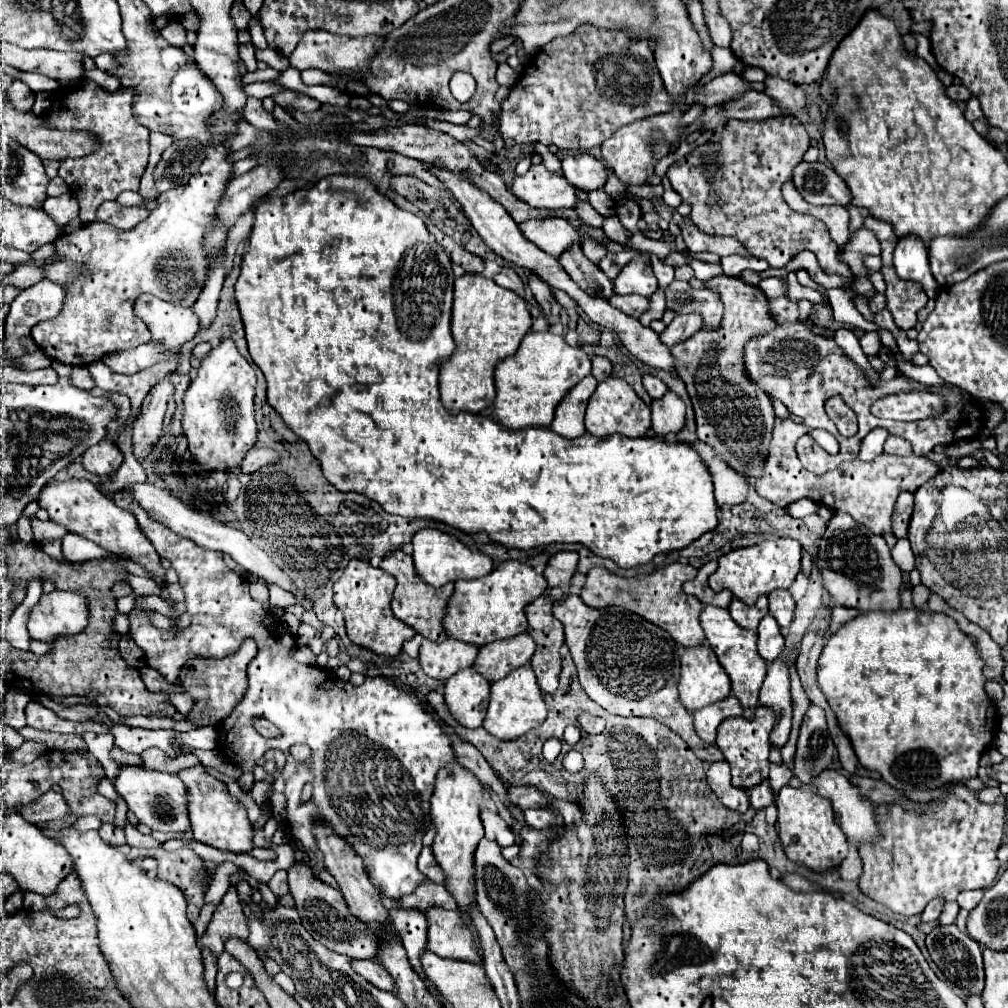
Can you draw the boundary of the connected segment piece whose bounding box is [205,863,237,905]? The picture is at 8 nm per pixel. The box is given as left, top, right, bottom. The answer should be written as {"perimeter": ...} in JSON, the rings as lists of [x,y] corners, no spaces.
{"perimeter":[[[223,863],[217,867],[215,875],[213,875],[213,881],[209,885],[209,889],[205,891],[205,897],[213,897],[213,903],[217,905],[221,901],[221,897],[227,893],[227,887],[229,887],[229,875],[233,875],[237,871],[237,867],[233,863]]]}

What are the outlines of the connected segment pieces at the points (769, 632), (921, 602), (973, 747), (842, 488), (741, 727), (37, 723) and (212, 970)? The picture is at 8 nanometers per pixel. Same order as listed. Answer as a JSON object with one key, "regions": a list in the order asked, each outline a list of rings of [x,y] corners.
{"regions":[[[[769,615],[761,621],[759,629],[759,655],[765,659],[765,661],[775,661],[781,653],[783,653],[783,647],[785,647],[785,639],[779,631],[779,625],[777,621]]],[[[923,583],[913,587],[913,603],[915,603],[915,607],[925,607],[929,597],[931,597],[931,591]]],[[[899,609],[893,613],[873,611],[873,613],[857,615],[855,619],[845,623],[835,635],[831,635],[827,639],[827,645],[825,645],[825,649],[819,657],[819,665],[817,665],[817,685],[823,691],[823,695],[827,697],[833,713],[837,715],[839,727],[849,737],[849,741],[855,749],[855,755],[865,769],[879,771],[883,781],[889,783],[891,787],[895,787],[897,791],[931,791],[931,789],[947,785],[949,781],[953,783],[953,781],[965,781],[965,779],[977,777],[979,759],[981,759],[983,751],[991,745],[991,741],[997,733],[997,713],[983,689],[987,679],[983,677],[981,669],[983,669],[983,663],[981,663],[981,657],[977,657],[975,643],[971,641],[971,637],[967,637],[957,627],[957,623],[951,617],[947,617],[943,613],[923,613],[917,609]]],[[[775,419],[771,455],[765,463],[765,475],[755,481],[755,491],[779,507],[787,507],[797,499],[811,499],[815,503],[827,505],[829,509],[845,511],[873,533],[885,535],[891,533],[891,513],[897,495],[901,491],[915,493],[939,471],[937,463],[927,461],[925,457],[899,457],[881,453],[869,463],[861,459],[843,461],[837,469],[827,471],[823,475],[815,475],[801,465],[795,453],[795,443],[799,439],[799,433],[803,433],[803,427],[805,425],[795,425],[793,421]]],[[[757,707],[755,719],[747,721],[743,717],[733,717],[725,719],[719,729],[717,729],[717,747],[725,755],[727,763],[731,765],[731,775],[733,775],[733,785],[739,789],[751,789],[765,781],[769,777],[769,733],[775,725],[775,717],[771,709]]],[[[29,701],[25,707],[27,725],[39,731],[57,731],[57,733],[83,733],[83,731],[95,731],[95,733],[107,733],[107,727],[99,723],[71,723],[61,717],[55,717],[51,709],[45,709],[39,701]]],[[[207,949],[203,951],[203,961],[205,961],[205,981],[209,991],[215,991],[215,973],[217,973],[217,957]]]]}

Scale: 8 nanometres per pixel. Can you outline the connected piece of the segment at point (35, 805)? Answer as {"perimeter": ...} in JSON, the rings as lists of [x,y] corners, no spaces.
{"perimeter":[[[53,789],[43,793],[39,799],[17,807],[15,811],[23,819],[31,821],[33,825],[41,825],[41,823],[47,823],[47,821],[57,821],[57,819],[63,819],[63,817],[69,815],[69,809],[67,809],[67,803],[65,803],[63,795],[53,791]]]}

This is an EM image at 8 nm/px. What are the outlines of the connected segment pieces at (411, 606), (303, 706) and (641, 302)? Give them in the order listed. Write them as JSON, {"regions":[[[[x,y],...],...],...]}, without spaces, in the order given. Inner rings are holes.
{"regions":[[[[393,551],[389,557],[383,557],[379,567],[397,579],[397,589],[395,589],[393,603],[391,603],[395,619],[413,627],[419,635],[423,635],[431,641],[445,641],[447,635],[445,635],[441,621],[443,621],[443,615],[445,615],[445,605],[447,605],[447,601],[453,593],[453,583],[447,583],[441,589],[425,585],[421,581],[421,577],[417,575],[415,567],[413,567],[413,559],[409,555],[405,555],[403,551]]],[[[135,501],[135,519],[139,523],[139,529],[143,535],[153,543],[157,555],[161,559],[169,559],[173,569],[179,575],[179,583],[185,591],[185,603],[187,613],[191,615],[191,625],[187,629],[181,629],[179,633],[173,633],[169,629],[155,629],[149,625],[149,611],[141,613],[133,609],[129,613],[131,619],[131,637],[135,643],[147,653],[145,663],[153,669],[157,669],[169,683],[179,681],[179,671],[185,667],[185,663],[193,657],[215,657],[221,659],[225,655],[233,655],[245,639],[253,639],[259,647],[257,657],[250,662],[247,668],[248,688],[241,703],[233,709],[227,719],[221,721],[223,727],[219,727],[219,745],[217,753],[229,761],[235,761],[243,771],[255,769],[255,759],[263,757],[267,749],[281,749],[287,755],[287,763],[283,769],[285,777],[285,795],[287,795],[287,831],[303,843],[307,851],[313,851],[321,863],[321,851],[315,845],[313,837],[313,825],[319,817],[321,821],[329,823],[343,839],[347,839],[353,849],[365,859],[365,867],[369,873],[369,879],[373,885],[383,891],[383,895],[391,899],[401,899],[403,895],[409,895],[415,891],[419,883],[423,883],[427,877],[417,869],[417,857],[421,851],[421,839],[425,831],[431,829],[431,815],[429,815],[429,799],[435,789],[435,779],[441,767],[455,763],[453,743],[447,737],[447,733],[441,729],[439,717],[435,715],[433,707],[417,697],[415,693],[407,693],[403,689],[397,689],[397,685],[383,677],[365,677],[365,683],[355,687],[349,681],[341,681],[337,677],[329,677],[325,669],[319,669],[315,665],[303,665],[297,663],[291,657],[291,651],[297,647],[295,637],[287,633],[287,629],[277,625],[273,617],[263,609],[261,603],[253,601],[249,595],[249,583],[231,571],[223,555],[219,551],[209,551],[199,547],[197,543],[173,533],[163,523],[149,517],[149,513]],[[253,717],[265,717],[267,721],[275,723],[281,731],[281,739],[265,739],[253,729]],[[295,743],[305,743],[311,747],[311,763],[301,765],[297,763],[289,747]],[[311,783],[313,795],[307,803],[301,801],[303,787]]],[[[613,295],[609,299],[609,303],[617,309],[621,309],[623,313],[629,313],[631,317],[639,317],[649,307],[649,299],[645,299],[641,295]]]]}

